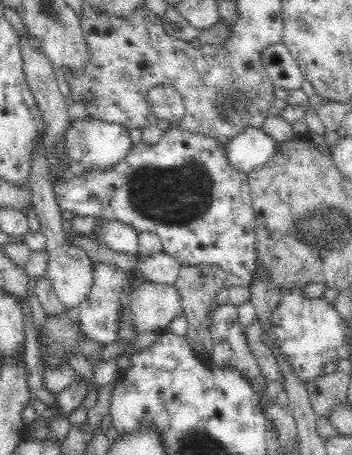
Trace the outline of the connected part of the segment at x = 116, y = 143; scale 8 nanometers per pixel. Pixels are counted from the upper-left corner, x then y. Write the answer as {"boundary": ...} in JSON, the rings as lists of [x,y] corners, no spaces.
{"boundary":[[[90,119],[83,121],[74,121],[68,128],[66,133],[66,148],[69,150],[72,168],[72,176],[79,176],[84,173],[86,168],[92,168],[94,164],[99,168],[106,168],[110,164],[116,164],[118,160],[125,156],[128,149],[132,146],[130,141],[129,129],[122,124],[107,123],[98,119]]]}

